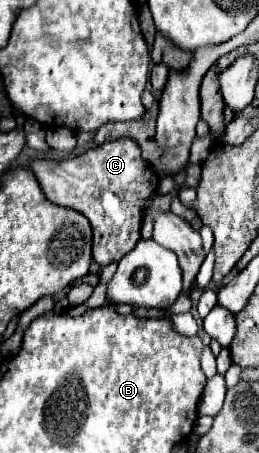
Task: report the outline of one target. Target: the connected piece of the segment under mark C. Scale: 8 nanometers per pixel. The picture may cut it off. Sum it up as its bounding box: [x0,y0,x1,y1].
[30,138,158,268]

